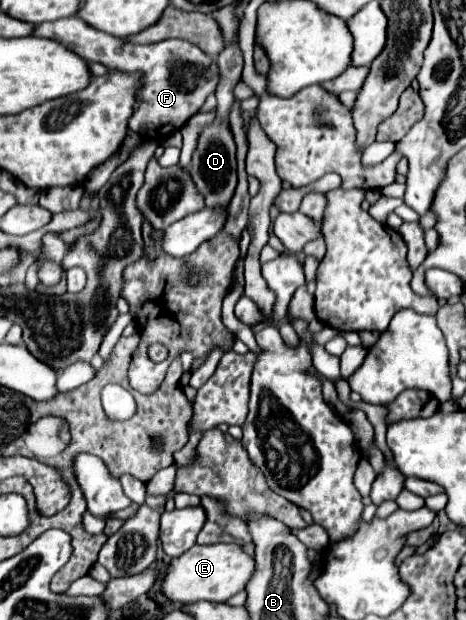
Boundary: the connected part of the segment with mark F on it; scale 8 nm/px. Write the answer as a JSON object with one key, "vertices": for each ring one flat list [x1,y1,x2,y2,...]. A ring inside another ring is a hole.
{"vertices":[[68,16,52,22,42,22,34,26,32,36,42,36,56,40,70,48,74,54,88,62,102,62,106,68,118,68,124,72,142,70,144,80,138,92,136,112,130,120,130,130,144,140,162,142,168,134,180,130,186,120,190,120,206,102,208,94,216,90,218,84,218,64,206,52,188,44,186,40,162,40,156,44,126,44,120,38,106,36,104,32,82,24,78,16]]}

